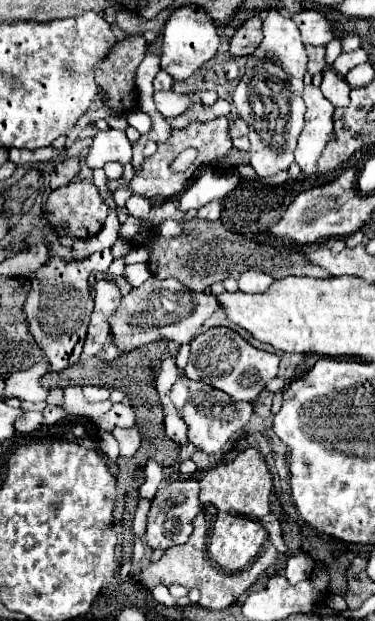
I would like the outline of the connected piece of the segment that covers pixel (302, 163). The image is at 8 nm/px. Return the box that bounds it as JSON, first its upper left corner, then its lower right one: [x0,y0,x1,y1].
[296,84,334,174]

